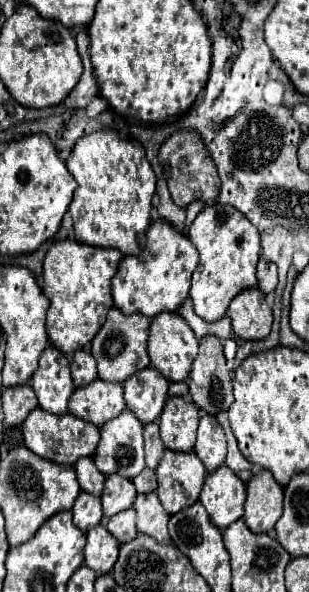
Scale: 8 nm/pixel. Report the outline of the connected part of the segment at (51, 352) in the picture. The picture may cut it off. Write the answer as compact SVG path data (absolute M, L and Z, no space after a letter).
M48 346L32 376L32 388L38 404L52 414L68 412L68 398L74 390L68 358L54 346Z

